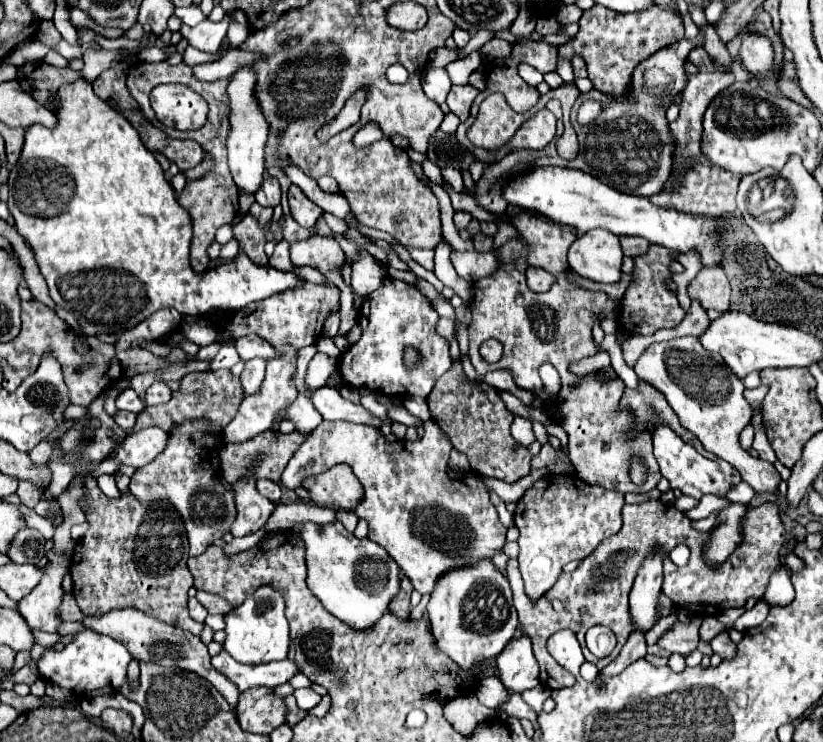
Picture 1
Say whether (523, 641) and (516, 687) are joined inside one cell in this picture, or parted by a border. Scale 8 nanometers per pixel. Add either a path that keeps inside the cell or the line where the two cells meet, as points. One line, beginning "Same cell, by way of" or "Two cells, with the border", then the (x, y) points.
Same cell, by way of (522, 676)

